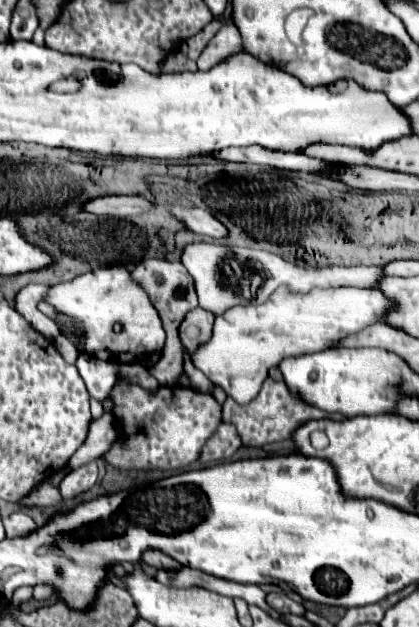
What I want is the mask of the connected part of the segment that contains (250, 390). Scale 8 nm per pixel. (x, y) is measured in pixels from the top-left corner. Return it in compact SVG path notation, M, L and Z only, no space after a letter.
M281 286L263 304L235 306L233 310L227 310L225 314L217 316L209 342L201 344L191 358L195 368L199 368L213 384L221 386L229 398L233 398L239 404L249 404L261 390L261 384L267 378L267 370L279 366L283 358L327 350L331 342L341 340L347 334L359 332L365 326L379 324L379 316L387 310L387 298L381 292L367 288L317 288L309 294L293 294L287 286Z

